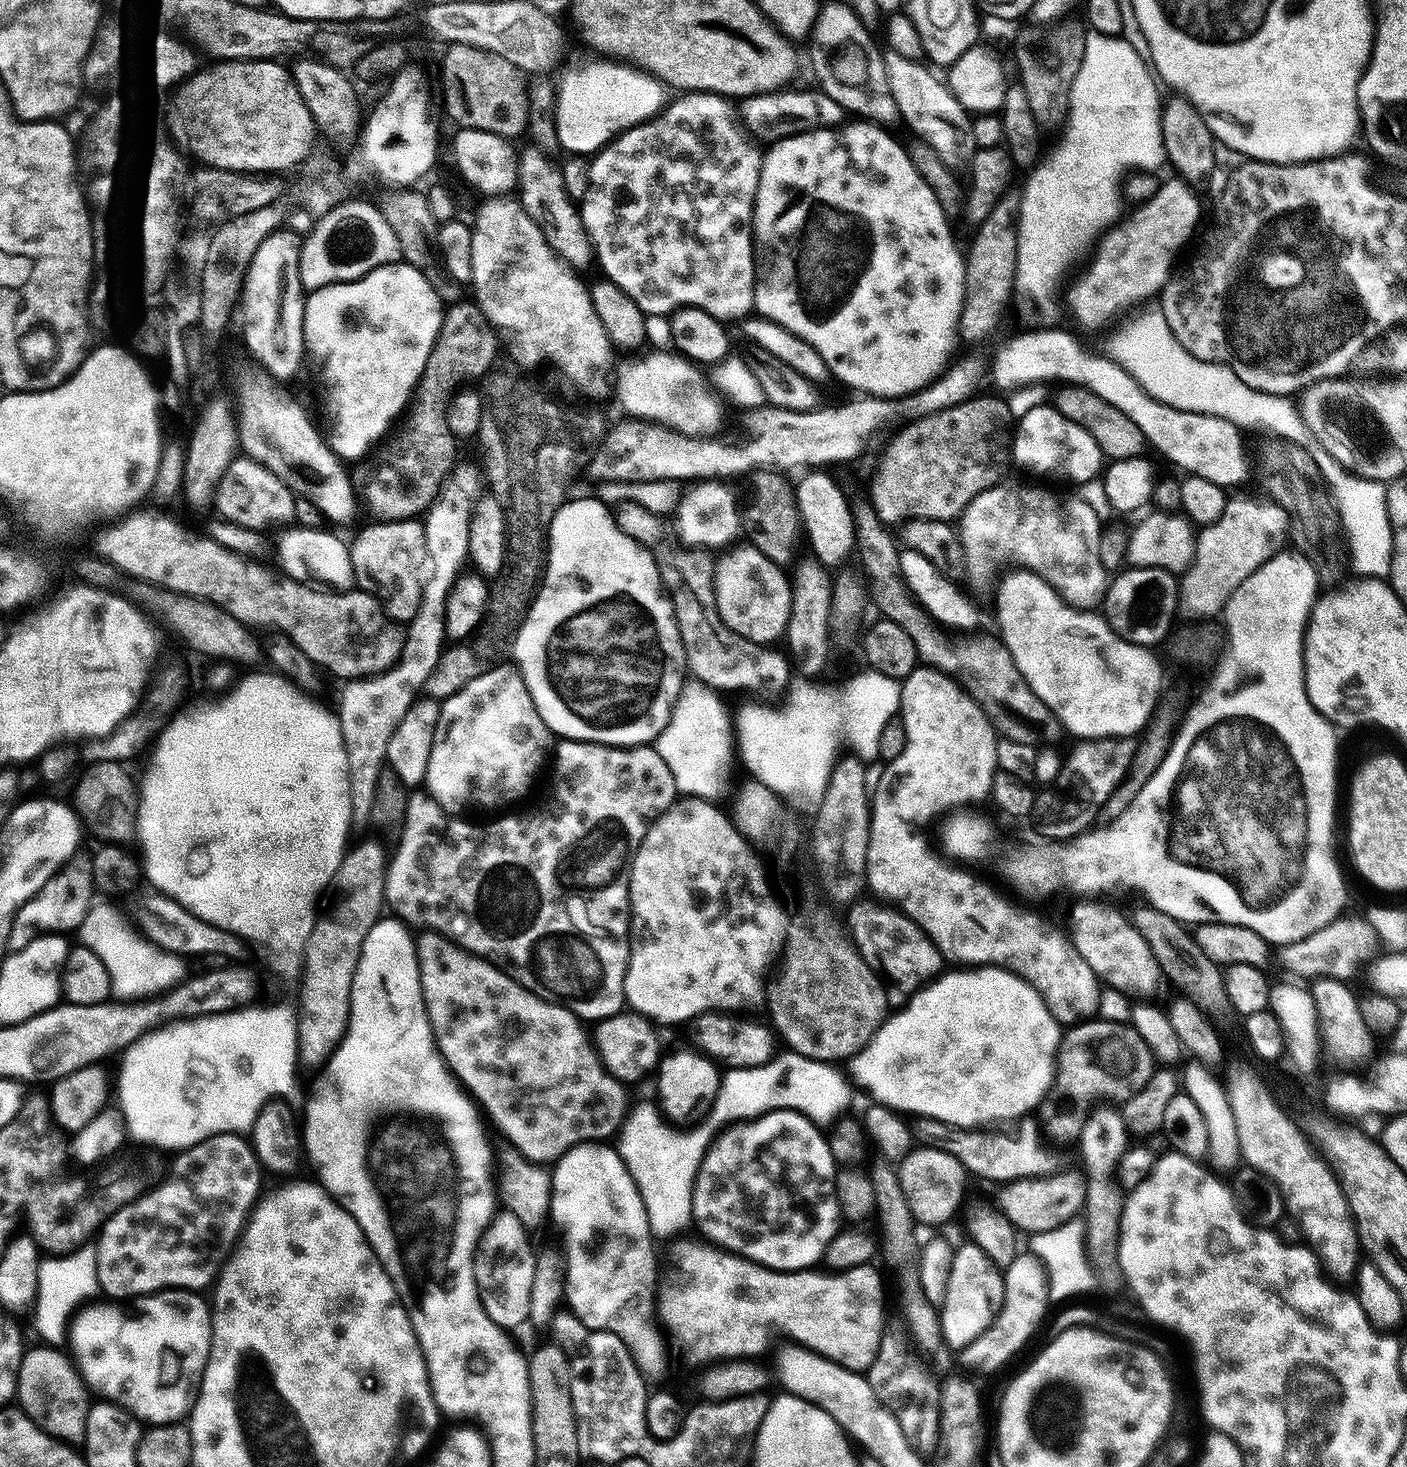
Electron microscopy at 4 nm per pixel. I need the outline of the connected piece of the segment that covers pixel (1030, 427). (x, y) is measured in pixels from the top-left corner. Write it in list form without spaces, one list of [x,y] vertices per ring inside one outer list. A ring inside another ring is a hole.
[[[1044,404],[1030,409],[1021,420],[1019,417],[1015,421],[1012,459],[1028,472],[1037,472],[1040,476],[1053,476],[1056,480],[1069,480],[1073,486],[1095,480],[1102,472],[1098,442],[1094,442],[1094,438],[1086,434],[1082,426],[1074,426],[1070,418],[1062,418],[1056,407],[1048,405],[1047,408]]]

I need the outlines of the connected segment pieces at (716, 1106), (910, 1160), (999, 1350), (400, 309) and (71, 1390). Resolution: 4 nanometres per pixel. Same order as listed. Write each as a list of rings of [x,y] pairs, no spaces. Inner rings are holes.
[[[784,1050],[757,1068],[727,1069],[720,1081],[720,1089],[707,1109],[708,1117],[693,1128],[675,1128],[672,1125],[675,1123],[669,1122],[655,1103],[633,1103],[618,1133],[618,1151],[626,1170],[630,1170],[634,1178],[653,1237],[673,1237],[687,1224],[693,1223],[692,1187],[702,1158],[715,1141],[718,1130],[737,1122],[755,1120],[765,1112],[801,1112],[817,1126],[829,1125],[835,1118],[845,1115],[854,1088],[849,1077],[845,1073],[844,1077],[836,1068],[839,1067],[827,1060],[806,1058]]]
[[[938,1146],[928,1147],[932,1148],[913,1147],[912,1152],[906,1154],[906,1158],[898,1164],[902,1194],[906,1194],[912,1217],[920,1226],[946,1223],[959,1210],[960,1203],[964,1200],[964,1191],[968,1188],[968,1180],[970,1181],[970,1174],[962,1162],[954,1158],[954,1154]]]
[[[1021,1254],[1010,1262],[1010,1266],[1003,1269],[1004,1304],[994,1322],[974,1342],[959,1349],[960,1364],[969,1373],[996,1372],[1032,1335],[1044,1316],[1044,1311],[1050,1306],[1048,1294],[1048,1278],[1045,1268],[1032,1254]],[[972,1371],[972,1372],[971,1372]]]
[[[397,262],[394,264],[384,264],[381,268],[376,268],[373,272],[367,272],[360,280],[350,280],[346,284],[326,284],[307,293],[308,301],[302,304],[302,344],[312,355],[314,363],[320,367],[320,392],[324,395],[324,412],[332,419],[332,436],[330,443],[333,452],[345,462],[356,460],[359,456],[364,456],[388,431],[392,428],[392,423],[404,412],[404,407],[408,404],[408,399],[412,396],[412,391],[416,387],[421,387],[428,371],[428,359],[436,345],[436,339],[440,333],[440,327],[444,321],[445,305],[440,305],[440,296],[436,293],[436,288],[423,276],[421,269],[415,264],[407,262]]]
[[[56,1346],[40,1347],[42,1348],[29,1347],[18,1366],[15,1403],[21,1412],[25,1412],[37,1426],[51,1436],[73,1446],[83,1445],[90,1389],[80,1377],[80,1369],[67,1351]]]

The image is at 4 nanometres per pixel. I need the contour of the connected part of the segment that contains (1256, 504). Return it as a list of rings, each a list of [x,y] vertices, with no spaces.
[[[1233,495],[1226,502],[1226,510],[1222,510],[1222,518],[1218,522],[1203,525],[1196,537],[1196,553],[1192,559],[1192,565],[1182,573],[1178,583],[1180,585],[1180,604],[1189,612],[1189,617],[1204,618],[1200,616],[1219,617],[1223,613],[1226,602],[1270,558],[1277,556],[1290,540],[1290,517],[1288,512],[1271,498],[1259,500],[1256,496]]]

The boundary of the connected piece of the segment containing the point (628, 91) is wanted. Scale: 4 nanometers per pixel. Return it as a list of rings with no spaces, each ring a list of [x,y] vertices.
[[[616,58],[598,59],[602,60],[588,60],[585,64],[576,64],[573,68],[566,69],[556,84],[556,129],[560,139],[559,147],[580,158],[591,157],[629,128],[644,124],[652,117],[660,115],[666,107],[665,85],[655,76],[650,76]]]

